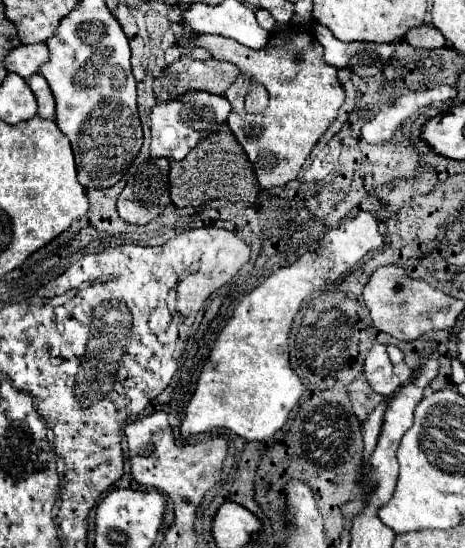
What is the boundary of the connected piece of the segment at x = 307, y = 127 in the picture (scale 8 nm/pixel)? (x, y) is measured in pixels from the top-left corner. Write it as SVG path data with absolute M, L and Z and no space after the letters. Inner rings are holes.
M291 28L289 32L291 40L285 40L273 32L267 46L261 50L251 50L231 38L211 34L175 38L179 46L189 46L191 42L209 50L213 58L227 60L241 70L241 76L237 76L237 80L225 92L225 98L233 106L227 122L235 138L247 152L249 162L255 168L259 186L263 190L285 186L297 176L299 168L309 158L317 140L335 122L337 110L345 100L345 92L337 80L337 68L329 66L323 60L323 50L317 38L309 32L299 32L295 28ZM251 84L265 86L269 92L269 106L261 114L245 112L243 102Z

